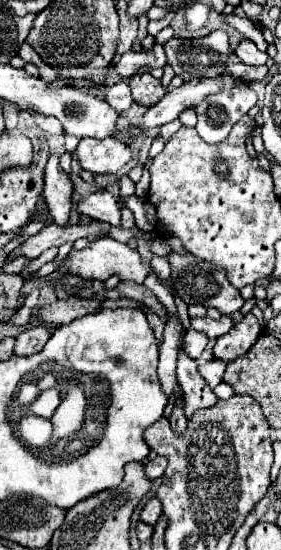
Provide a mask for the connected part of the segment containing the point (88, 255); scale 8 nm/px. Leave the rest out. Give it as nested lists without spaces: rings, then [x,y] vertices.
[[[109,236],[99,238],[95,242],[89,242],[83,250],[71,250],[69,258],[63,264],[63,272],[75,272],[81,278],[93,278],[105,282],[109,276],[119,276],[121,280],[133,280],[137,284],[143,284],[149,274],[153,274],[153,268],[143,262],[137,250],[131,250],[127,244],[121,244]]]

